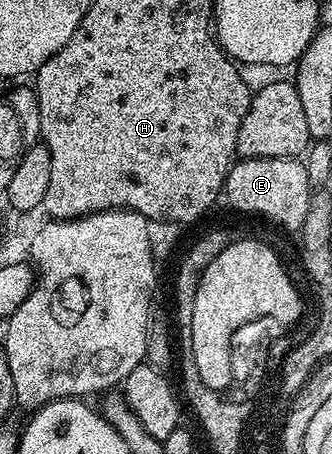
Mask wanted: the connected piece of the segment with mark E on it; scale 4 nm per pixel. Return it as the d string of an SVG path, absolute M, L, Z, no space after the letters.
M299 157L294 158L245 158L237 161L224 181L223 197L236 210L244 214L257 214L277 222L284 230L305 229L308 205L312 202L313 187L306 176L306 168Z

